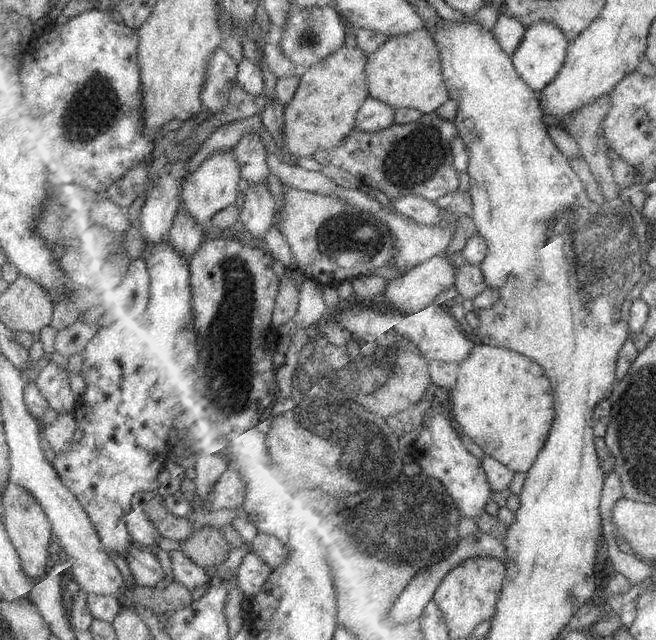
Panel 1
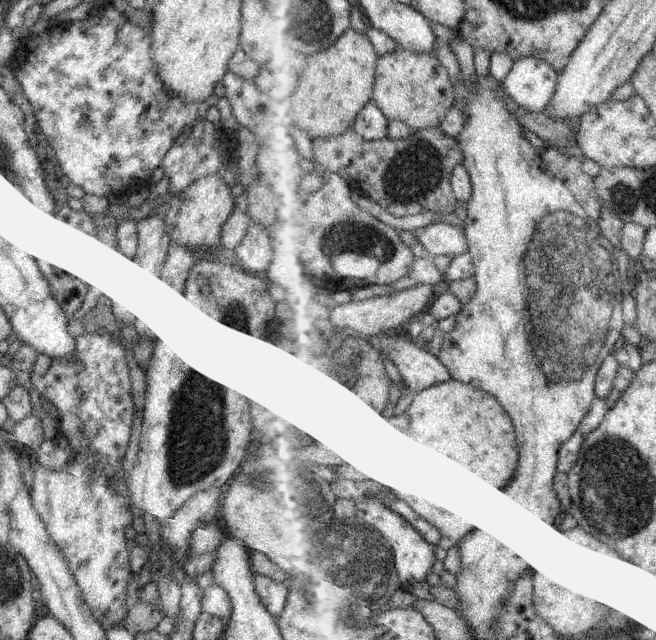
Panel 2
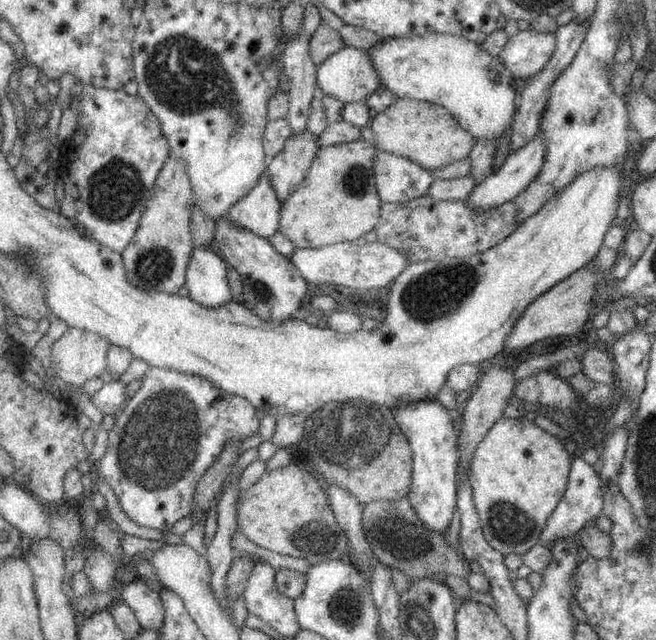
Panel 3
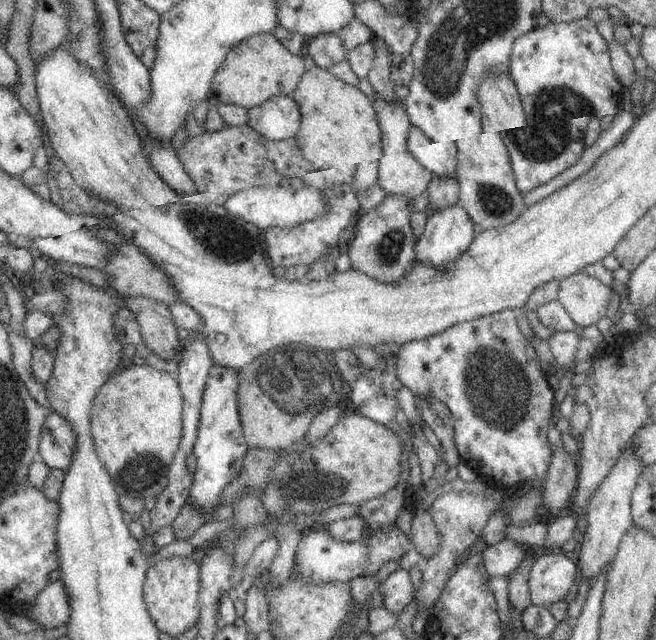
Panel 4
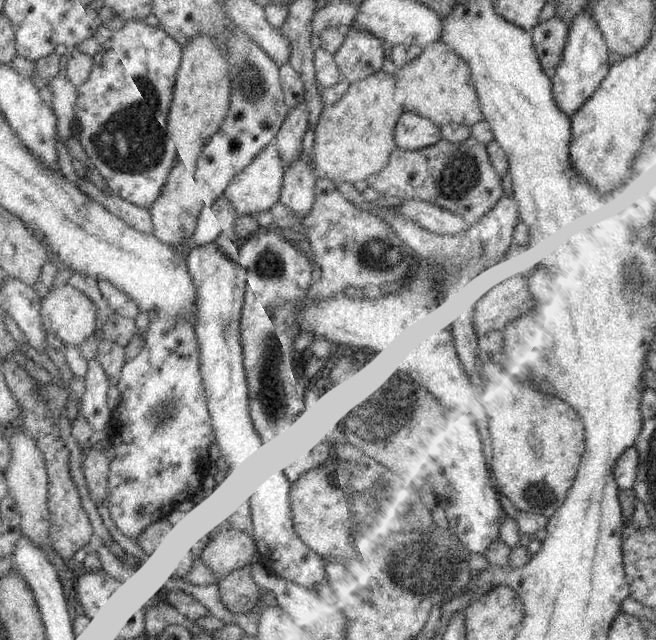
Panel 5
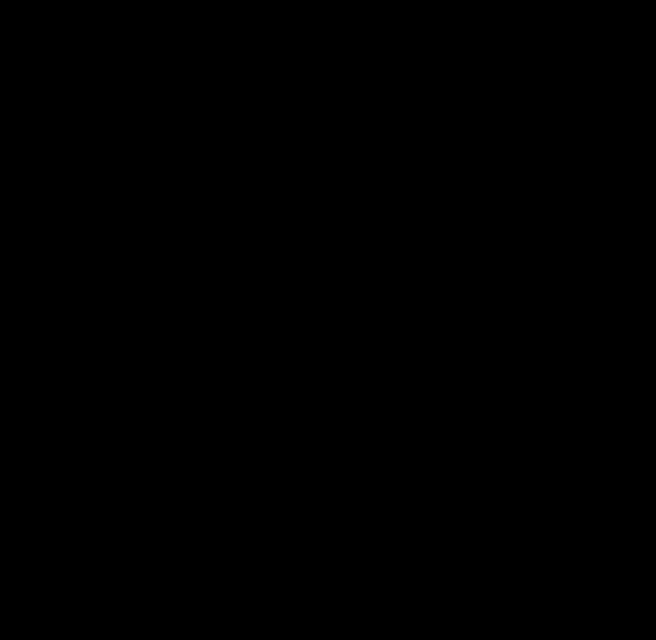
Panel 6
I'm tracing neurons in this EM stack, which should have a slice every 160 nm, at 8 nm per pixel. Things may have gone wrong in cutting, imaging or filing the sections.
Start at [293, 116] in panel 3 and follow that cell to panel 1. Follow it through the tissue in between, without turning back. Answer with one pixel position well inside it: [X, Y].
[251, 151]

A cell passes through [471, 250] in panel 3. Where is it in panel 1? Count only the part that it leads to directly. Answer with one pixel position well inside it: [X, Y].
[402, 161]

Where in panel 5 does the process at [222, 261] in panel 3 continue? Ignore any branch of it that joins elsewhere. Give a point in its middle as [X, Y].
[222, 281]

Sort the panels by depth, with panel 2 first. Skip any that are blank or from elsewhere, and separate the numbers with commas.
2, 1, 5, 4, 3

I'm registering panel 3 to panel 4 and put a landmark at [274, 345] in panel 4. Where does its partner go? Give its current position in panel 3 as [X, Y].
[375, 398]

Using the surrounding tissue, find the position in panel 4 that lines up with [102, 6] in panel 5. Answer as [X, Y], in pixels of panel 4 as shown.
[590, 4]

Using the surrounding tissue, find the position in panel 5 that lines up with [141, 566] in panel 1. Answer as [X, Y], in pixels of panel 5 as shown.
[158, 613]

